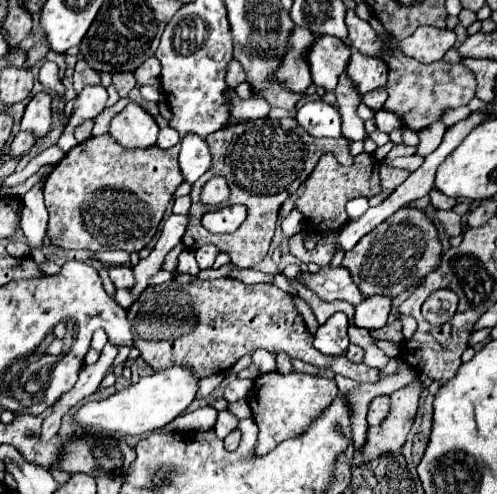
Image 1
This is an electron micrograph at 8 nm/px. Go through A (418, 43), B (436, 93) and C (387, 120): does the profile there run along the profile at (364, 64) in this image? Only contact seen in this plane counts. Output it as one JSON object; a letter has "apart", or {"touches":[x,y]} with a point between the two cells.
{"A":"apart","B":{"touches":[378,58]},"C":"apart"}

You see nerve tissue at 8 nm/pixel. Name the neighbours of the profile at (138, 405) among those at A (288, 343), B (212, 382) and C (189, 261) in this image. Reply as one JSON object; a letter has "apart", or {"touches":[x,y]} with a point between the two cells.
{"A":{"touches":[180,365]},"B":{"touches":[198,388]},"C":"apart"}

